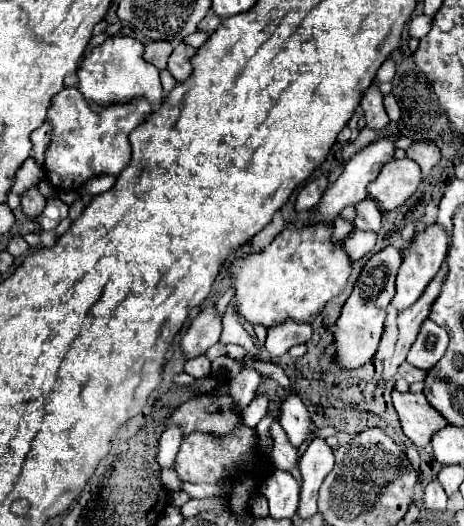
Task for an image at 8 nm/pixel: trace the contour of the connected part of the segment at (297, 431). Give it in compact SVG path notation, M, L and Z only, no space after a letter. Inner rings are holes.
M288 393L284 397L280 425L288 433L294 447L298 447L312 433L310 413L308 413L308 409L304 407L304 403L300 401L300 397L296 393Z

